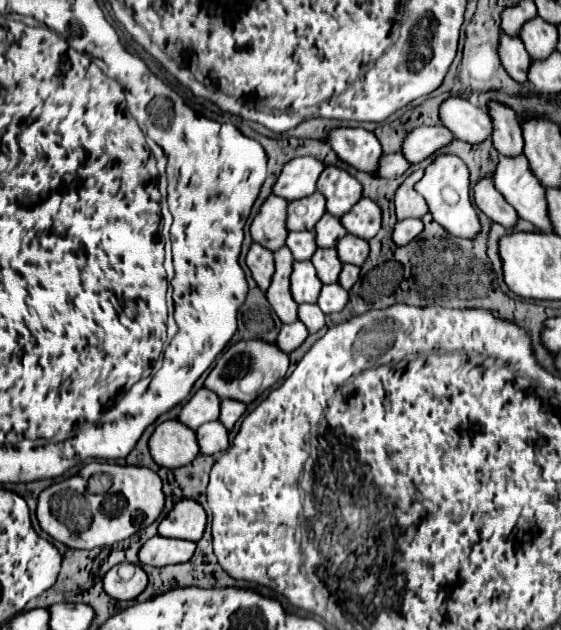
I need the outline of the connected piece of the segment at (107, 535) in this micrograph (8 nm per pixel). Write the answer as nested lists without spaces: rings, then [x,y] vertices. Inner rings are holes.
[[[96,462],[96,472],[112,476],[112,488],[108,490],[106,498],[86,494],[88,478],[80,474],[48,486],[38,496],[36,518],[40,522],[40,528],[54,540],[66,544],[68,548],[92,550],[126,540],[138,530],[150,526],[162,514],[164,492],[162,492],[162,480],[158,478],[156,472],[140,466],[118,466],[118,464],[98,464],[98,462]],[[56,506],[62,508],[58,518],[54,516],[52,510]]]

